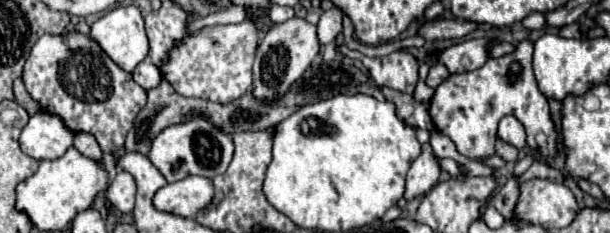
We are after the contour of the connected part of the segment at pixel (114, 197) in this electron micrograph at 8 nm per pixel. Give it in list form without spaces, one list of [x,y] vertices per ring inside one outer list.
[[[120,169],[116,179],[110,183],[110,187],[106,191],[106,197],[120,213],[132,213],[134,197],[136,197],[134,177],[130,177],[130,173]]]

